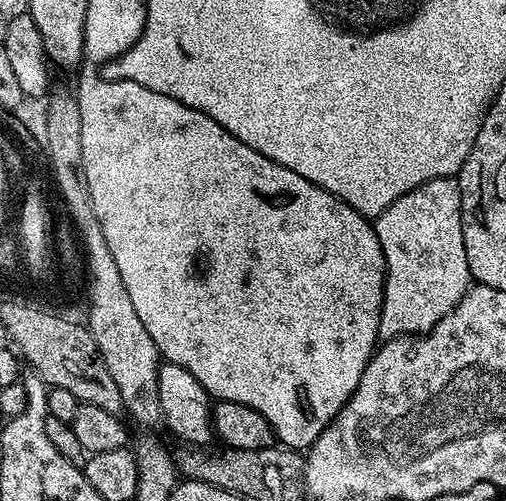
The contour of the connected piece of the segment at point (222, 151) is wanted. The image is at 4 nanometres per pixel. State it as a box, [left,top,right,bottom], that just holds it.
[75,67,385,451]

